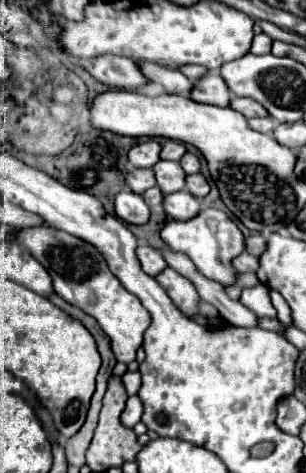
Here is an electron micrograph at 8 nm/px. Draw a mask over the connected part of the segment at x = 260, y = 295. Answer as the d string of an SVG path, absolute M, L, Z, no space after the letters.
M256 286L256 288L246 288L242 292L240 301L244 306L248 306L252 312L258 316L270 316L276 318L276 310L268 298L268 288L266 286Z

